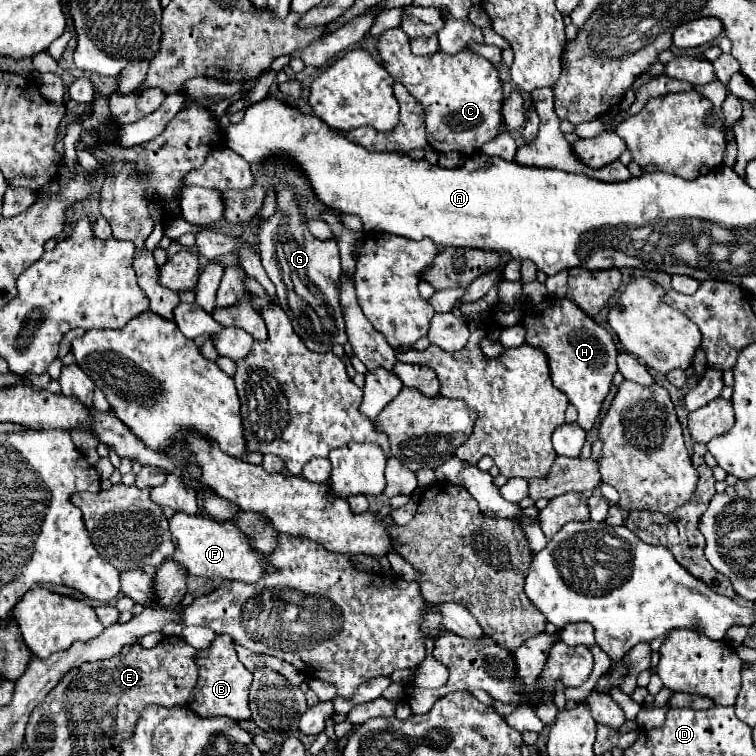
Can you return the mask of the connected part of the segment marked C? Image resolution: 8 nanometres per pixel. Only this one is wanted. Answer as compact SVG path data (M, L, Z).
M396 26L386 30L376 44L386 72L400 80L408 92L422 104L428 144L436 152L460 152L472 156L480 152L482 144L500 134L503 115L502 82L496 68L480 54L464 48L456 54L434 52L428 56L416 56L410 50L408 34Z

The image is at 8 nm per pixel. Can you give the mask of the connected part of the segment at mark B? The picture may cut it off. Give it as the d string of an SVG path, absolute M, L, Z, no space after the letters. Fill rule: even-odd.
M218 634L208 650L198 652L196 664L200 668L200 676L192 692L192 702L188 702L188 708L194 710L194 714L198 714L200 718L226 716L234 722L252 720L248 708L248 690L252 684L252 672L236 658L232 638L224 638L224 634Z

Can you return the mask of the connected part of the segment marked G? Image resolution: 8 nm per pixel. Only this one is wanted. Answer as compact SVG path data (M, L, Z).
M278 186L278 208L280 208L280 212L276 212L272 218L264 220L264 222L262 222L262 226L260 226L260 232L258 232L262 266L264 266L266 274L268 274L268 278L270 278L270 280L274 282L274 286L276 286L276 292L278 292L278 304L284 308L284 312L286 312L286 314L288 314L288 318L292 320L292 326L294 326L296 334L302 338L302 342L306 344L306 348L308 348L308 350L316 350L316 352L330 352L334 344L346 344L346 340L348 340L348 338L346 338L344 314L342 314L342 306L340 306L340 274L342 274L342 270L340 270L340 254L338 254L338 244L336 244L334 240L318 240L318 238L314 238L314 236L308 232L306 224L302 224L304 214L302 214L302 212L300 212L300 208L296 206L294 192L292 192L292 190L288 190L288 188L284 188L284 186Z

